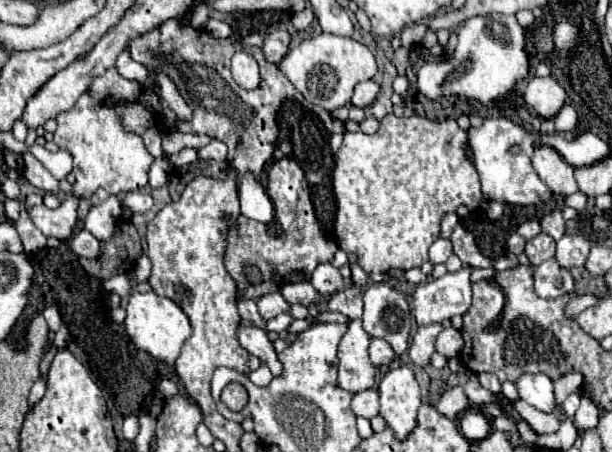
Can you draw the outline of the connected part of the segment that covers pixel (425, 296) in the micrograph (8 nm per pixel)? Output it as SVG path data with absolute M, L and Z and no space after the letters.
M464 265L456 273L418 285L414 293L414 317L418 325L432 325L452 315L464 315L472 303L470 273L474 267Z

